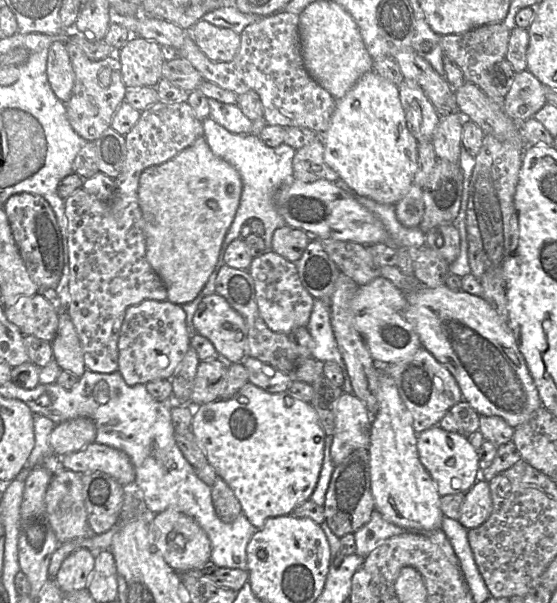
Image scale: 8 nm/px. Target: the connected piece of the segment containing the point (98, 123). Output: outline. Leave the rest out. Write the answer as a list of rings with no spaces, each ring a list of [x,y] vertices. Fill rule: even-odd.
[[[65,43],[69,59],[74,71],[75,79],[72,93],[65,103],[67,117],[74,131],[87,142],[95,142],[111,127],[112,119],[125,101],[128,88],[122,80],[121,64],[116,54],[102,60],[92,61],[82,50],[73,43]],[[102,69],[111,70],[111,83],[103,88],[98,81],[98,73]]]

